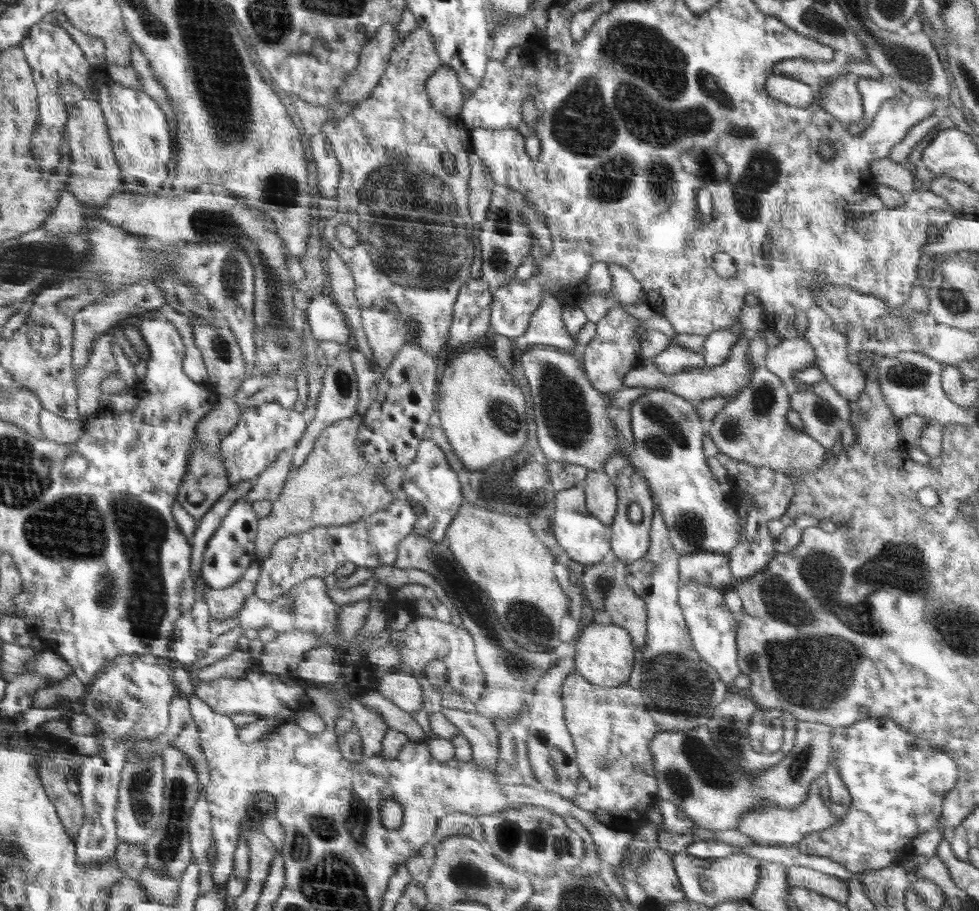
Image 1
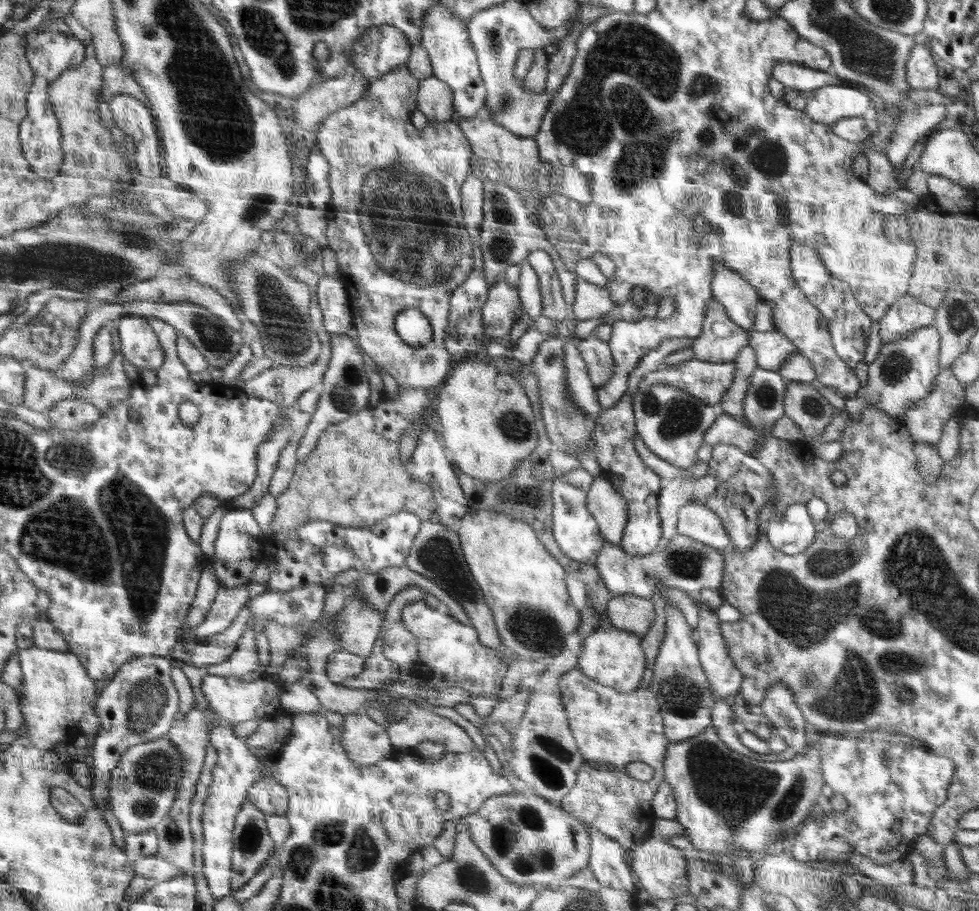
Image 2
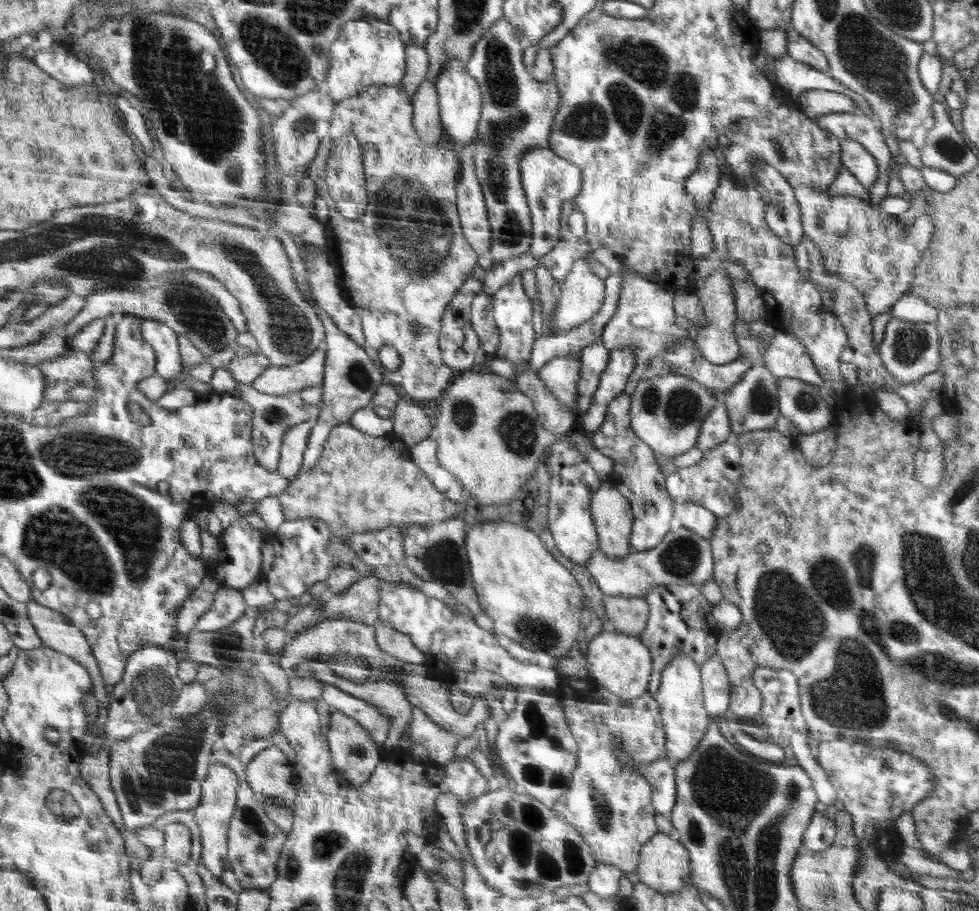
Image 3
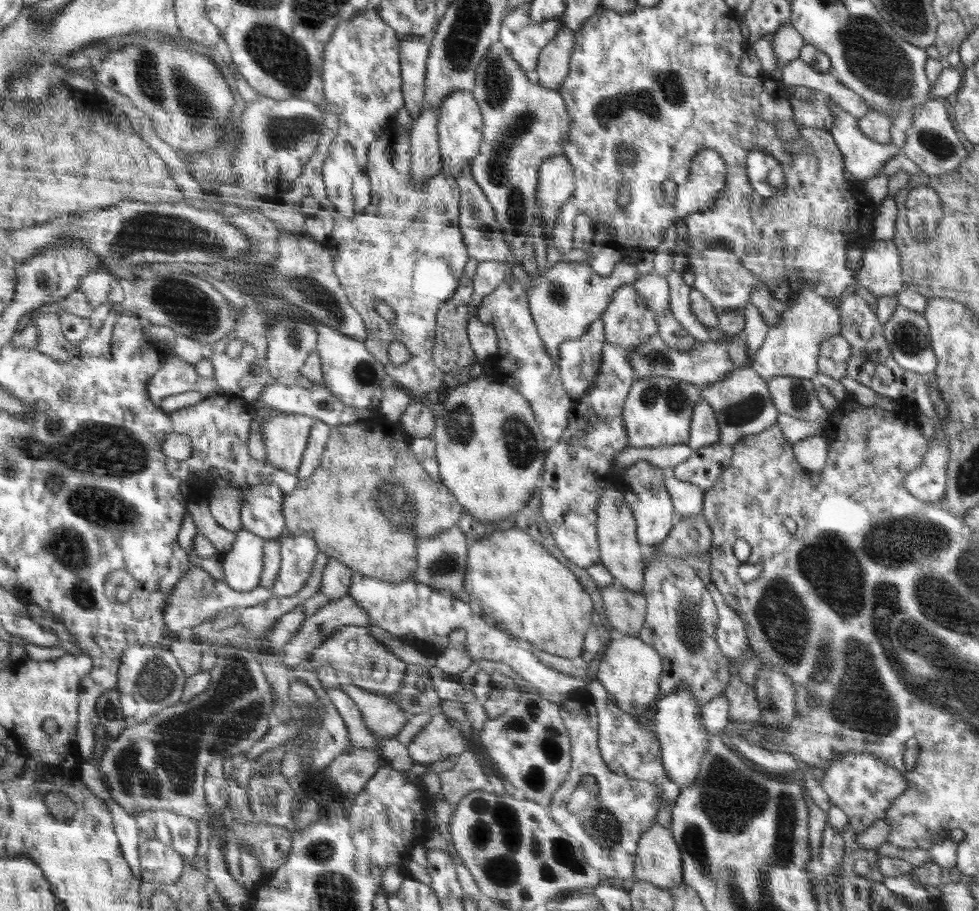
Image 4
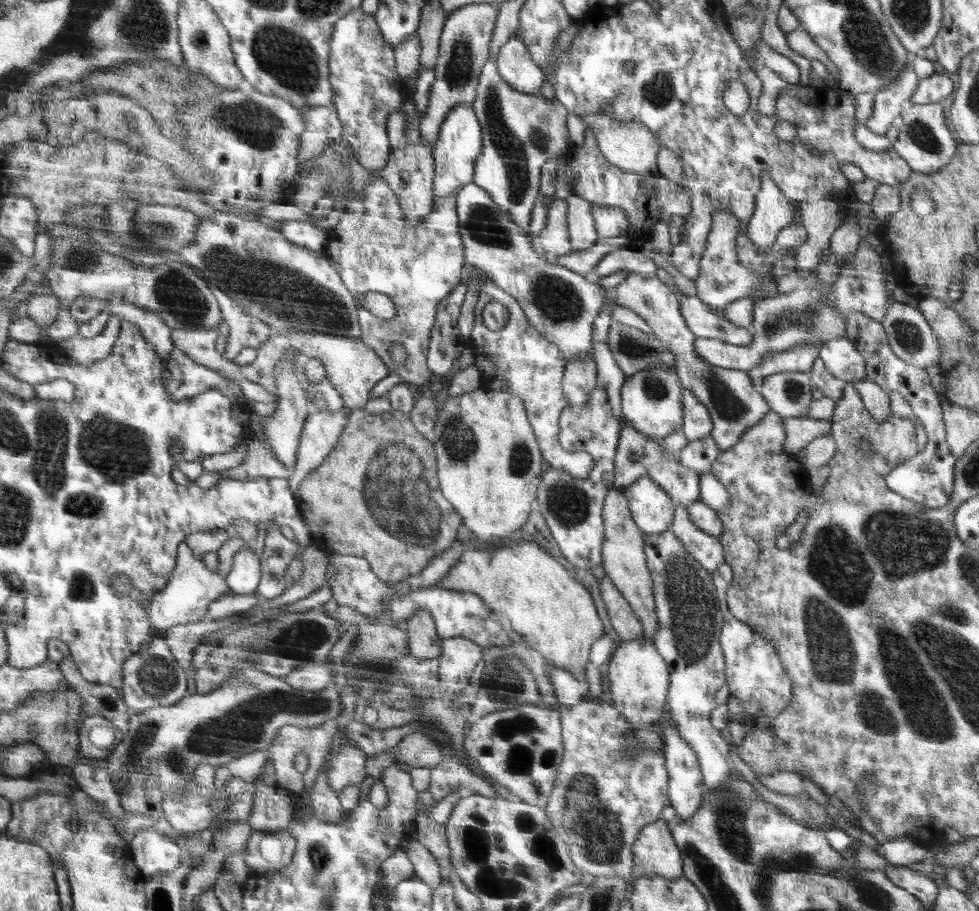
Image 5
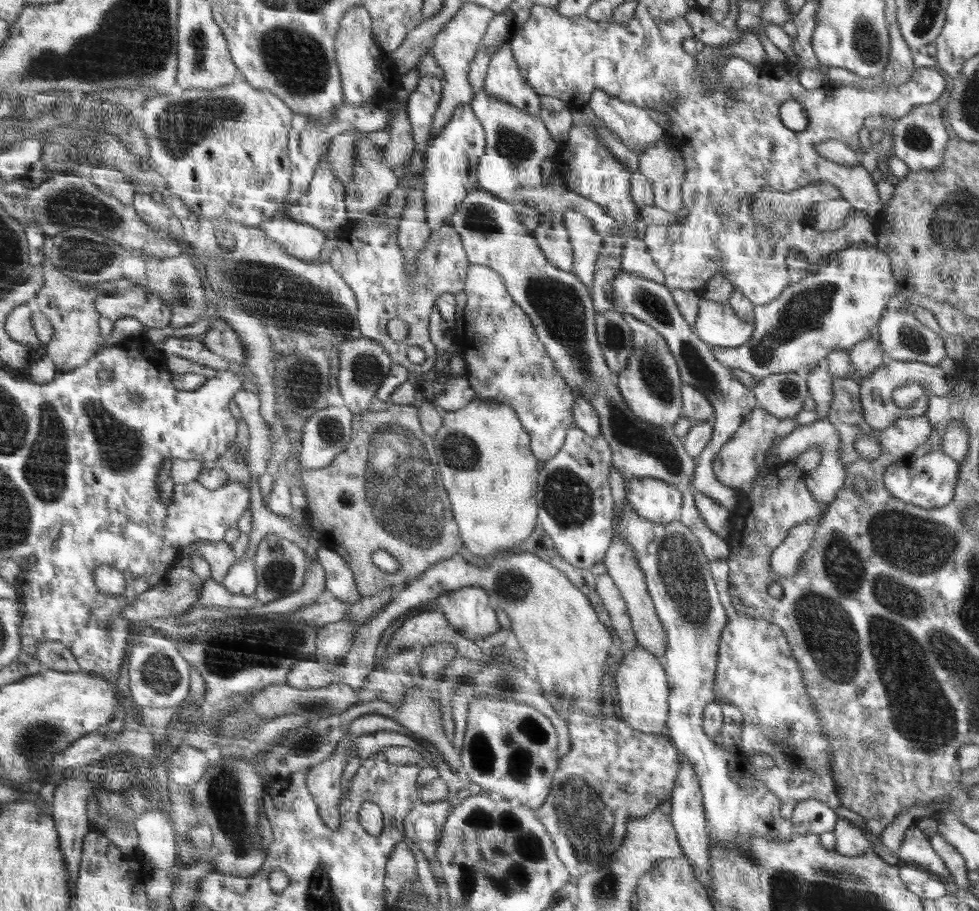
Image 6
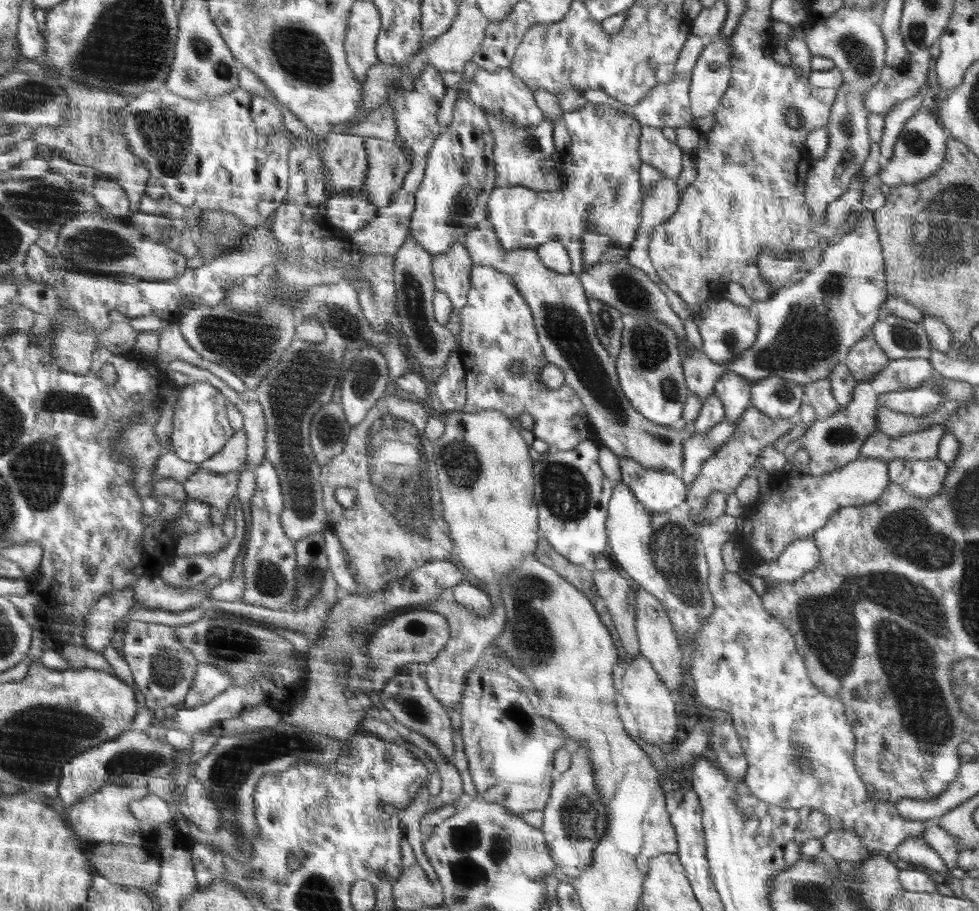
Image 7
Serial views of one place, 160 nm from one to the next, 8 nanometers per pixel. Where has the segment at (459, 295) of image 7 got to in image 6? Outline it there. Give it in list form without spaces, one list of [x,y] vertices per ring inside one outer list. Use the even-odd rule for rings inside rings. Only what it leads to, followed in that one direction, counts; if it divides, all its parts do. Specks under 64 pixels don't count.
[[[380,208],[370,210],[369,215],[359,219],[360,228],[352,228],[348,236],[342,238],[340,248],[332,254],[329,264],[345,279],[357,298],[357,321],[361,336],[380,341],[381,347],[390,357],[392,364],[406,366],[413,377],[430,371],[437,361],[434,343],[429,337],[429,316],[436,300],[446,293],[454,294],[464,291],[466,274],[468,274],[468,258],[460,236],[451,226],[451,219],[438,232],[431,232],[424,244],[422,254],[418,256],[416,274],[410,277],[409,266],[405,264],[400,242],[397,238],[399,228],[394,224],[380,224]],[[393,318],[399,318],[409,324],[409,333],[405,340],[394,341],[388,336],[386,324]],[[418,346],[425,352],[422,364],[409,361],[408,348]]]

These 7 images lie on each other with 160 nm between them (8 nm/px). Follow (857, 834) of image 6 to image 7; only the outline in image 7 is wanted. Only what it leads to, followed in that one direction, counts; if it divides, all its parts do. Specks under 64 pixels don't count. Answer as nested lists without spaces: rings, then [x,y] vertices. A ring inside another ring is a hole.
[[[842,830],[830,831],[822,838],[823,855],[829,859],[839,861],[850,861],[851,863],[862,862],[875,852],[864,848],[858,840],[858,835],[852,831]]]

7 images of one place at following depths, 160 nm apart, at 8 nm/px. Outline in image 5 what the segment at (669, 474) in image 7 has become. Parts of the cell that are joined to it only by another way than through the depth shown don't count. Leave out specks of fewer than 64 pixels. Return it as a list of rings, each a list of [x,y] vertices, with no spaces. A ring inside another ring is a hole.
[[[642,477],[623,487],[633,521],[643,534],[660,534],[673,523],[676,503],[652,479]]]

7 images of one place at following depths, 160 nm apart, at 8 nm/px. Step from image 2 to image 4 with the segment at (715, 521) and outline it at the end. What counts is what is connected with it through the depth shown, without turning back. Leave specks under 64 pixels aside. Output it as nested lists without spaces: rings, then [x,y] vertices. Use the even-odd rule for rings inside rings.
[[[671,469],[666,471],[665,485],[677,517],[702,514],[705,491],[699,486],[678,480]]]

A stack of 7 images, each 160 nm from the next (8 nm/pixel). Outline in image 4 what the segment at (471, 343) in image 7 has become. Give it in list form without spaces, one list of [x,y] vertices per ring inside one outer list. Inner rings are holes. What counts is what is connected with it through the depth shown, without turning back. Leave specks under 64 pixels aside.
[[[508,277],[501,286],[482,300],[476,317],[481,323],[493,324],[498,339],[497,351],[485,359],[486,364],[491,367],[491,373],[487,377],[511,386],[529,400],[543,436],[543,446],[548,450],[558,444],[568,424],[569,413],[574,409],[575,400],[570,398],[560,381],[558,362],[552,360],[539,337],[523,285],[518,279]]]

